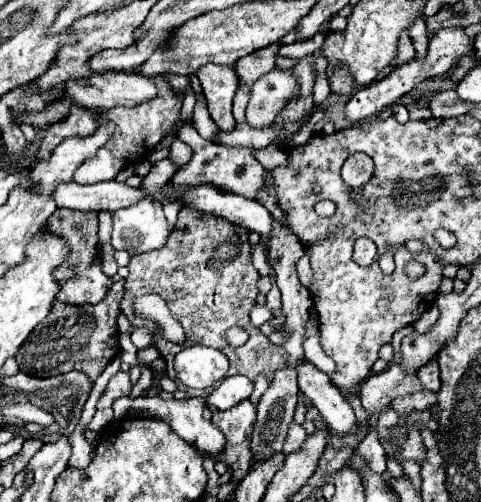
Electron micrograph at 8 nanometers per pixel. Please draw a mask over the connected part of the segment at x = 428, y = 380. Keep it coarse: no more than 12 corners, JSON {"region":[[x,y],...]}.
{"region":[[432,359],[418,371],[422,385],[430,391],[440,389],[440,367]]}

